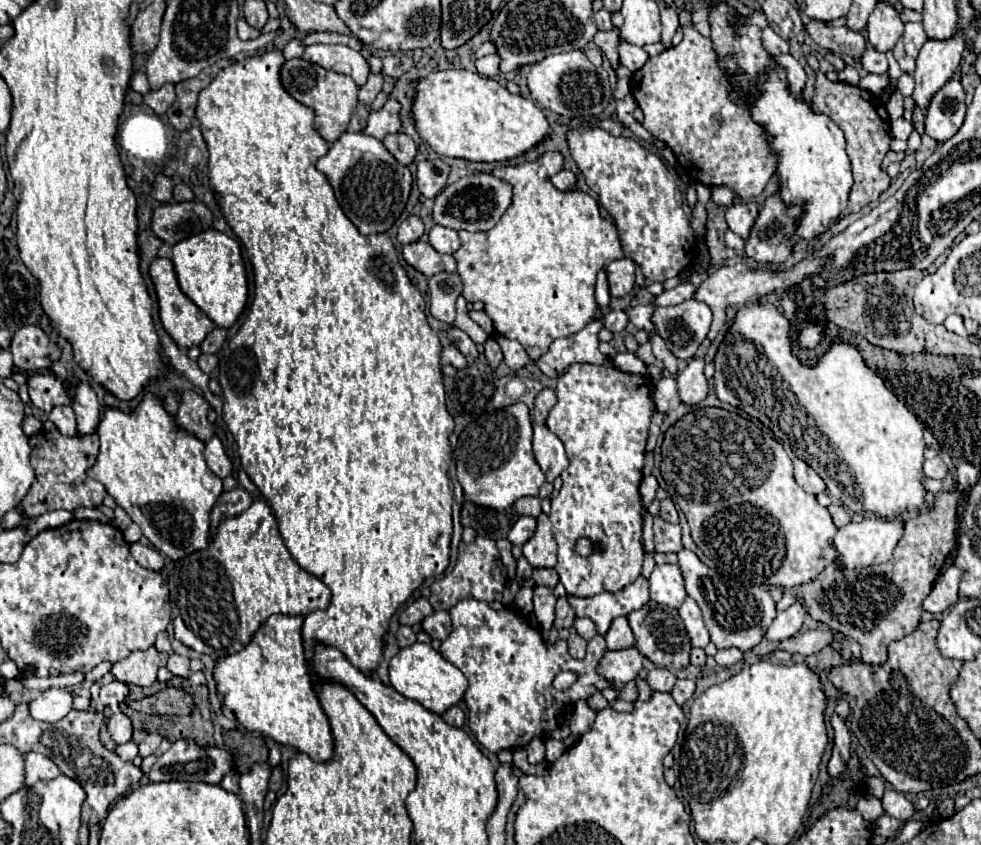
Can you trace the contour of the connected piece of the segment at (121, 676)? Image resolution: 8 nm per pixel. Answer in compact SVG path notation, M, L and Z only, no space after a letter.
M156 647L146 651L132 651L126 659L112 665L110 673L122 683L134 683L138 687L150 687L156 681L160 659Z

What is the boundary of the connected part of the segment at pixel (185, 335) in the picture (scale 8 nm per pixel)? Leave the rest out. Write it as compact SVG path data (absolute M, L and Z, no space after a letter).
M156 257L150 265L150 279L154 283L154 289L156 289L156 295L158 295L158 313L160 313L160 321L162 321L162 327L166 329L166 333L174 339L174 343L178 347L192 347L192 345L200 345L202 339L214 329L214 323L182 293L180 285L178 285L178 279L176 279L176 271L174 271L174 263L170 259L162 259L162 257Z

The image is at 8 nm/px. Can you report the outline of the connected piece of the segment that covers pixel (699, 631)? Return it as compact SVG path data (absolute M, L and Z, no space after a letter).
M688 597L678 611L680 611L684 627L688 631L692 647L702 647L704 649L710 643L710 635L708 635L708 629L704 625L704 621L702 621L702 613L700 613L700 607L696 605L696 601Z

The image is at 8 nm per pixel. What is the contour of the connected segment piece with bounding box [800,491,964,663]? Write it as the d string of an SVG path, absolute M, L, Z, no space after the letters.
M960 491L940 493L934 509L908 519L892 559L884 565L854 571L838 569L838 561L828 565L814 581L800 587L802 605L810 617L826 623L830 629L840 631L846 637L856 639L862 647L864 663L884 663L888 643L910 635L920 623L922 601L930 595L934 579L956 545L956 513L962 501L964 493Z

